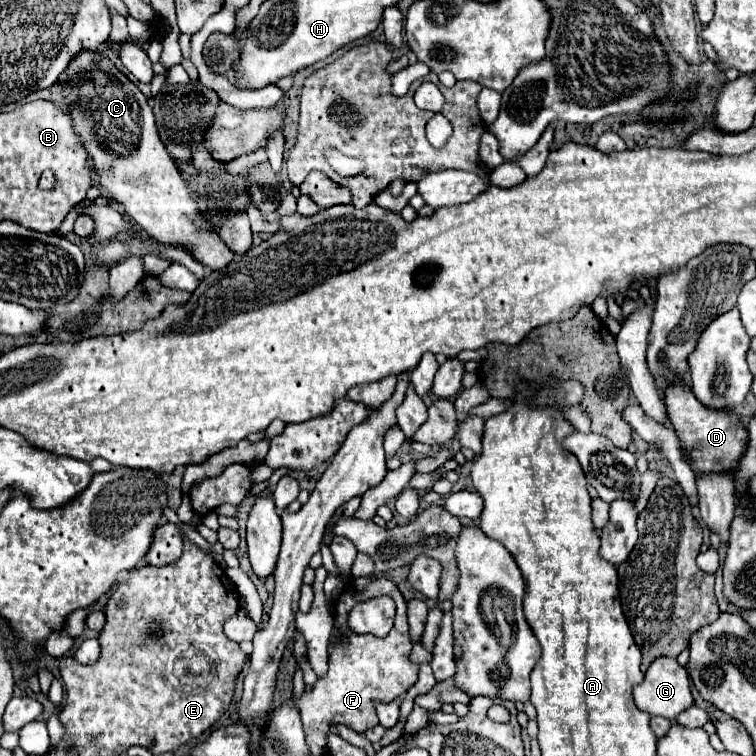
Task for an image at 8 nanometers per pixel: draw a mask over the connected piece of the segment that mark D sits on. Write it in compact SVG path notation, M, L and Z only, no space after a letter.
M676 381L664 391L664 403L668 409L670 425L680 439L684 457L690 461L692 471L698 475L712 471L734 475L738 471L742 455L748 449L748 429L742 425L740 417L726 409L704 407L692 393L692 387L684 381Z

